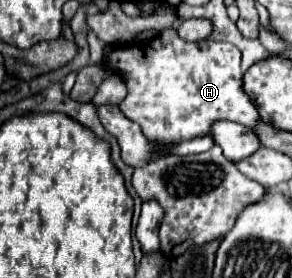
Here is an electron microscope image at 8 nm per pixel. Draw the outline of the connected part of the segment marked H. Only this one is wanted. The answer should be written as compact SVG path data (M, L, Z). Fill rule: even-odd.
M174 29L168 33L160 33L150 41L134 41L128 45L106 45L104 47L104 63L116 71L126 87L128 95L120 103L120 111L138 123L142 127L142 133L148 141L156 141L158 147L172 149L180 145L182 141L190 141L196 137L210 135L212 125L216 121L228 119L242 123L250 129L256 129L260 115L250 101L250 97L242 89L242 71L240 71L240 51L232 43L222 43L222 41L196 41L188 43L178 37Z

